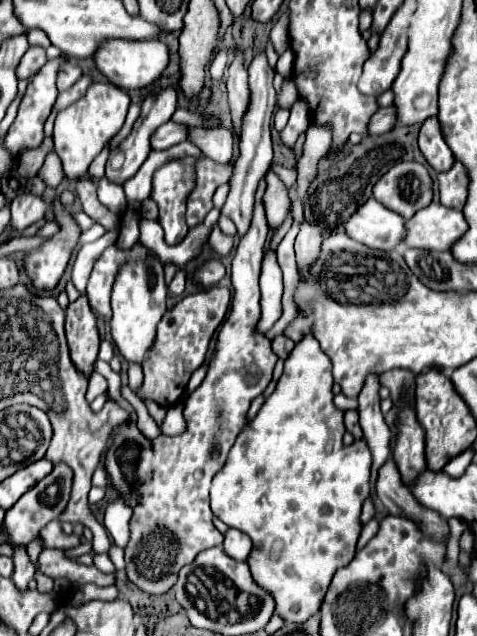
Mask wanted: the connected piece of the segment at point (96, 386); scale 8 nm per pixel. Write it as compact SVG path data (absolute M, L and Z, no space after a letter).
M94 373L94 375L90 377L90 381L88 381L88 393L86 393L86 401L88 401L88 403L92 403L92 401L94 401L98 395L102 395L106 389L108 389L106 379L104 379L102 375Z

